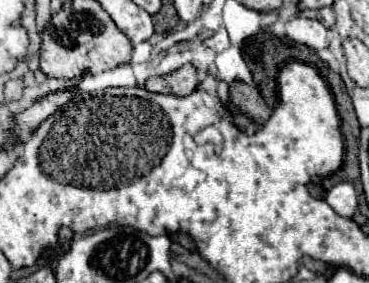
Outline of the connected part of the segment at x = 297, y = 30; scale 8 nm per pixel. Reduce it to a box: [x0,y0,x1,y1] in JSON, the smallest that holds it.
[285,17,329,51]

